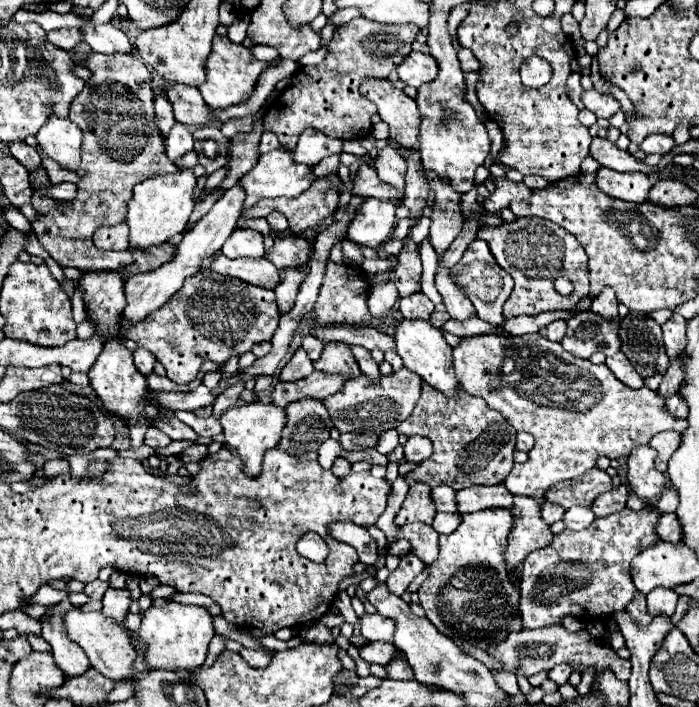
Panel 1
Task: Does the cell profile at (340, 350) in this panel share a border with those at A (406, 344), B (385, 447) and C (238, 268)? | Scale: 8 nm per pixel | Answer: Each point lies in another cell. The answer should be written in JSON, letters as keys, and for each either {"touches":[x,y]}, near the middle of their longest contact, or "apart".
{"A":"apart","B":"apart","C":"apart"}

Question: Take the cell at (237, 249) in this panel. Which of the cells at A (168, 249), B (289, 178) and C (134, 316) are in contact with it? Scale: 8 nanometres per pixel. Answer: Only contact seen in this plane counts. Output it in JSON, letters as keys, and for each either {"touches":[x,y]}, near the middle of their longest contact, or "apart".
{"A":"apart","B":"apart","C":{"touches":[227,238]}}

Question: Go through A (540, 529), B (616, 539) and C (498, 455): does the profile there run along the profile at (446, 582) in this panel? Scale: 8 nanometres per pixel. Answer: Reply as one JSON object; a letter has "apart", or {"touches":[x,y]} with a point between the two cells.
{"A":{"touches":[506,544]},"B":{"touches":[520,595]},"C":"apart"}

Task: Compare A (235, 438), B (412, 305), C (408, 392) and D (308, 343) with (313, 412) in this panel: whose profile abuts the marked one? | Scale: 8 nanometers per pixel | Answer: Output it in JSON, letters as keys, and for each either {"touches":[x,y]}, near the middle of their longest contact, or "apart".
{"A":{"touches":[283,427]},"B":"apart","C":{"touches":[328,413]},"D":"apart"}

